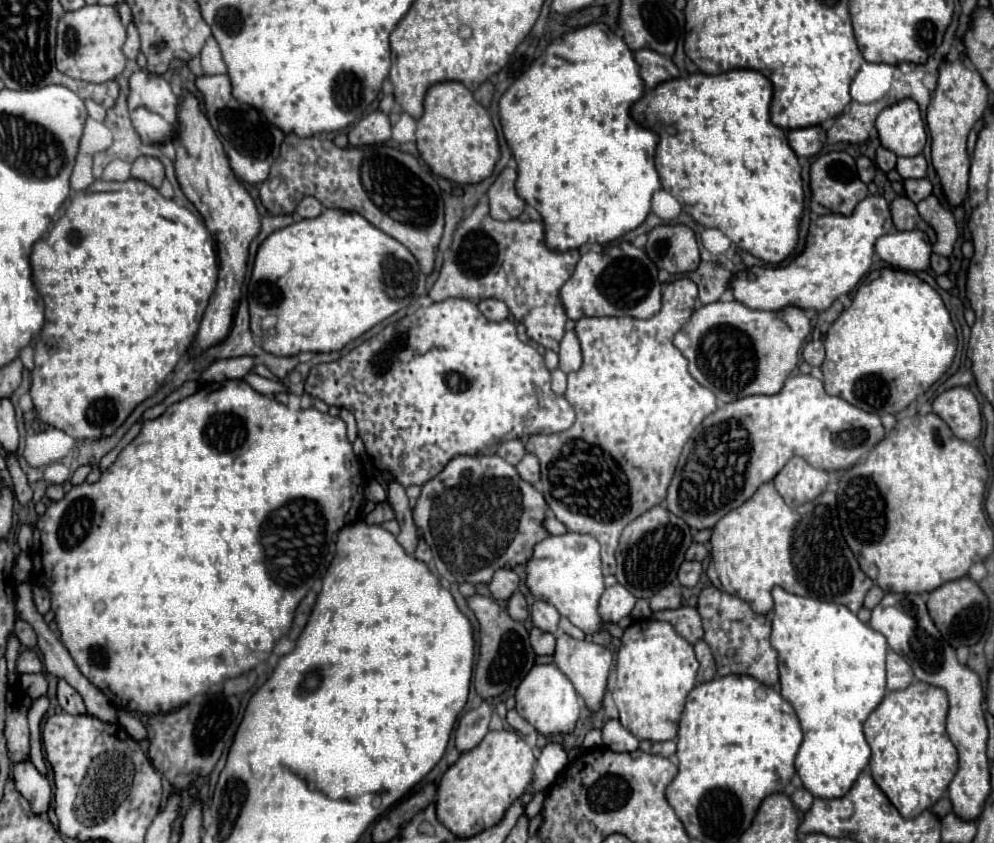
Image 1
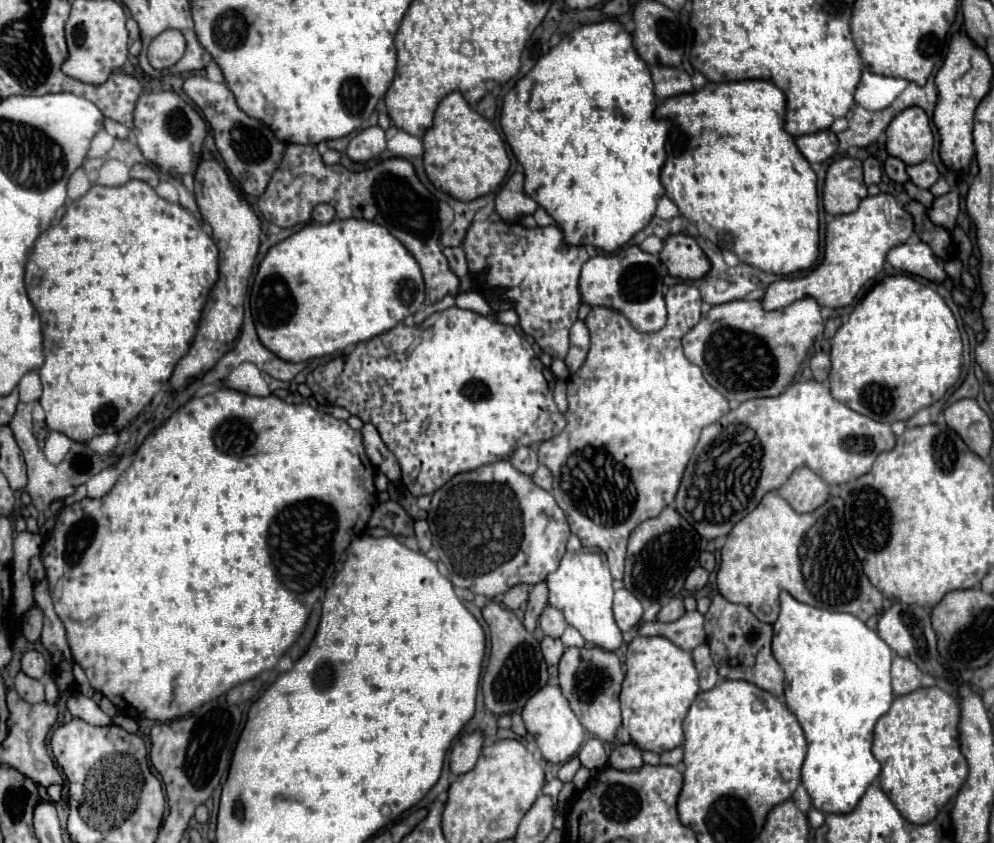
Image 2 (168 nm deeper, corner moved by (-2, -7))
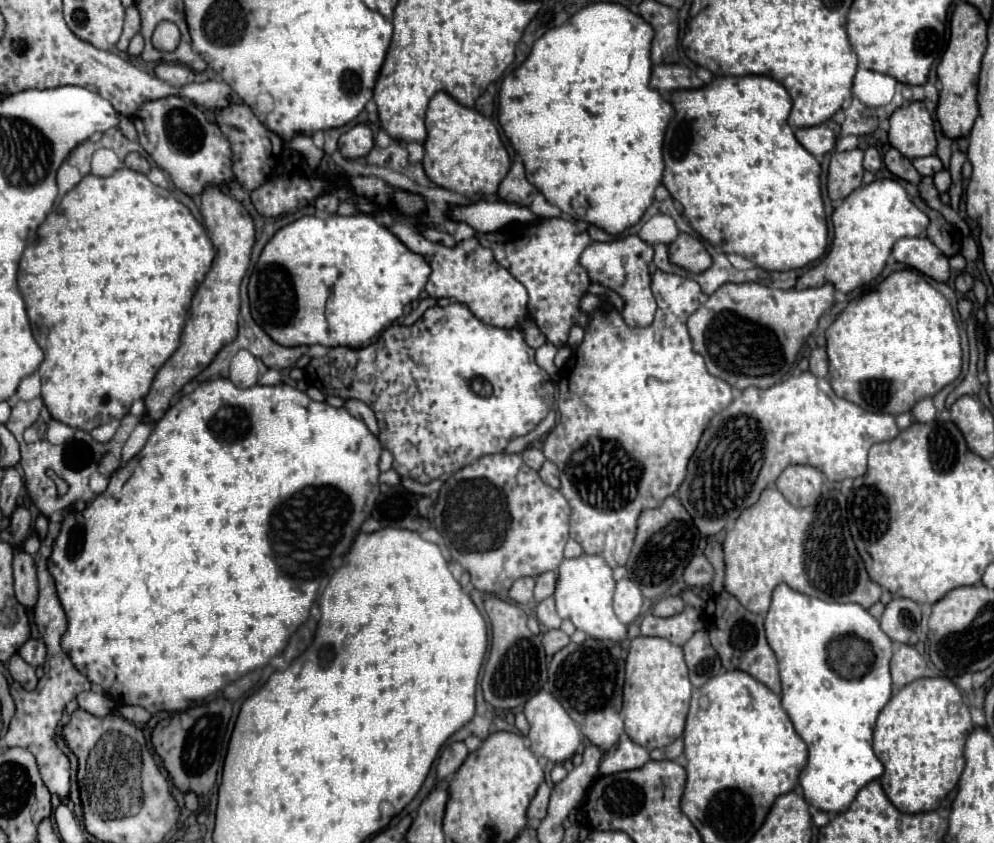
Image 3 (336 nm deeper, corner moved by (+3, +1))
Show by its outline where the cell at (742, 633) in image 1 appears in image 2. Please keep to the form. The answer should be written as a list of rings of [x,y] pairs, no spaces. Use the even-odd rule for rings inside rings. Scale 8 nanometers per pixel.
[[[716,594],[712,598],[710,610],[706,612],[704,628],[708,634],[708,646],[714,666],[724,680],[746,680],[774,694],[776,698],[784,696],[784,672],[770,650],[772,624],[760,622],[746,606],[732,604],[724,596]]]

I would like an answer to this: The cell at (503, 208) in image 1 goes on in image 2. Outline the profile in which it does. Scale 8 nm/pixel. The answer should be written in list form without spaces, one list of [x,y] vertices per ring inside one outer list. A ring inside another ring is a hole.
[[[516,172],[506,180],[506,184],[496,194],[496,212],[506,222],[518,222],[524,216],[534,214],[534,210],[538,208],[538,204],[530,196],[526,196],[522,184],[524,174]]]

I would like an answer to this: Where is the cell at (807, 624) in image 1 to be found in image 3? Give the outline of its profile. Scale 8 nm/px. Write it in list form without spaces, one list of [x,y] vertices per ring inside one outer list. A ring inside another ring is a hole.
[[[779,584],[773,590],[773,602],[765,616],[765,632],[779,662],[783,708],[809,748],[807,766],[799,776],[805,800],[823,812],[845,812],[857,792],[883,774],[883,764],[873,754],[871,738],[875,720],[891,698],[889,658],[893,642],[859,604],[825,602],[805,596],[787,584]],[[841,636],[867,642],[875,654],[867,674],[861,678],[845,680],[829,662],[829,644]]]

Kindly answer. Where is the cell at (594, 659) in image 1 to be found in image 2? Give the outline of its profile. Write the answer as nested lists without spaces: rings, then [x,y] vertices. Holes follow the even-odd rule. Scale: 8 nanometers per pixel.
[[[566,648],[560,664],[558,664],[558,680],[560,690],[566,696],[572,712],[578,716],[580,724],[596,738],[606,744],[614,744],[616,732],[622,724],[618,694],[624,680],[622,664],[614,652],[594,648]]]

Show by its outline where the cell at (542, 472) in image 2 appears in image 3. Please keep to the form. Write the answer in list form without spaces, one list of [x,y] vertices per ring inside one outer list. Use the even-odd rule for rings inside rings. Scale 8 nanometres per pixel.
[[[547,460],[547,462],[541,466],[539,476],[541,476],[541,480],[543,480],[545,484],[549,484],[549,486],[553,486],[553,488],[559,488],[559,470],[557,470],[557,466],[555,466],[553,462]]]

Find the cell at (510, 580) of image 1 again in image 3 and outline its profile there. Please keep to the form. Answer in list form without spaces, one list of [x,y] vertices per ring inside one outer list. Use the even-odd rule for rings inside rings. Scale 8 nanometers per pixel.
[[[521,578],[521,580],[515,580],[511,590],[509,590],[509,598],[517,604],[527,604],[531,598],[533,598],[533,584],[535,580],[533,578]]]

